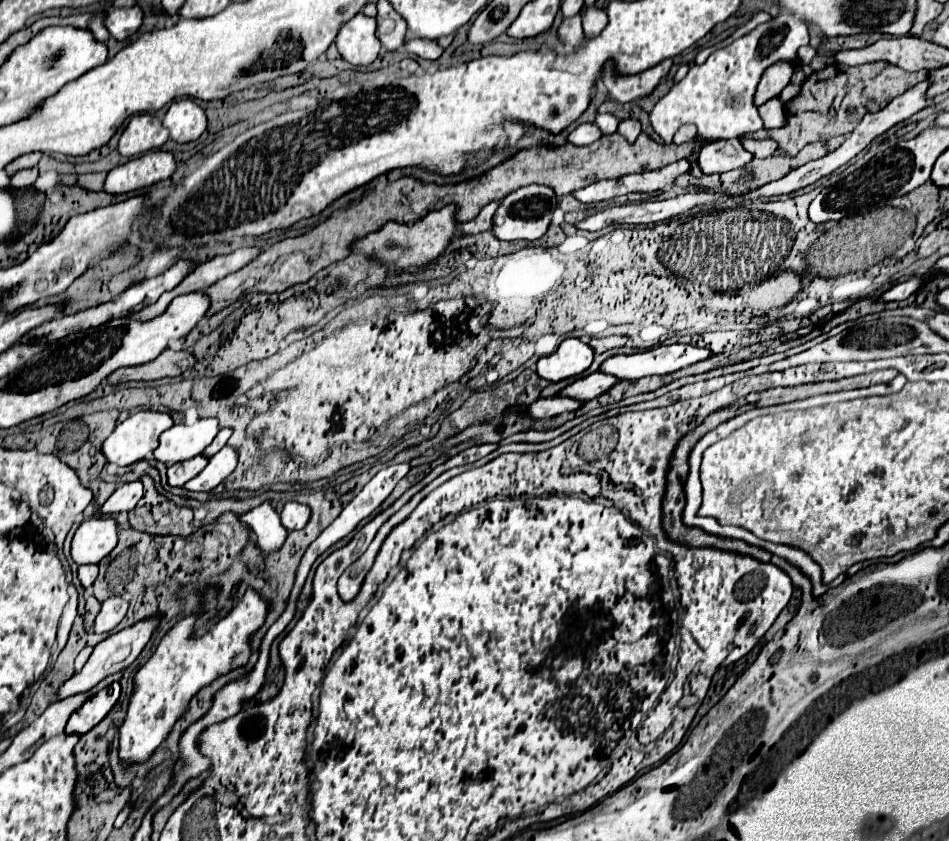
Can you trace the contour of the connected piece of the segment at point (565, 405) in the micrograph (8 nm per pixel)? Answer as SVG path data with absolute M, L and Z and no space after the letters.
M556 395L556 397L550 397L550 399L534 401L528 407L528 415L534 417L534 419L544 419L544 417L554 417L554 415L560 415L560 413L566 413L566 411L576 411L582 405L584 405L582 401L574 401L570 397Z

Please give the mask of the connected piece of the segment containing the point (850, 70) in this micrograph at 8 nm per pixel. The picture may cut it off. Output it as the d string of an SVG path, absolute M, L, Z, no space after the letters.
M884 61L868 63L868 65L860 65L860 67L830 65L824 71L810 75L804 81L800 97L796 97L788 103L786 111L792 111L792 113L788 113L788 117L786 117L788 123L782 129L772 129L772 131L762 129L748 137L776 139L778 145L788 155L796 155L808 143L828 141L832 137L850 133L868 111L872 113L872 111L884 109L884 105L888 105L888 101L892 101L894 97L912 89L916 83L924 81L926 77L928 77L928 71L924 71L924 69L916 71L916 73L908 73L900 67L884 63Z

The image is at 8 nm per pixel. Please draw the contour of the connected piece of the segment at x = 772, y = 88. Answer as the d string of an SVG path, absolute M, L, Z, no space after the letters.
M774 63L772 69L768 69L756 89L756 97L754 97L754 105L760 107L766 101L774 99L780 95L780 91L790 83L790 77L794 73L794 67L788 63Z

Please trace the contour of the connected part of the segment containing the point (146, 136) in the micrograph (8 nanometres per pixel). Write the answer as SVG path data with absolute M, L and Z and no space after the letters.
M142 113L134 115L124 129L118 151L124 157L136 157L152 149L160 149L168 141L168 129L164 129L162 121L154 115Z

